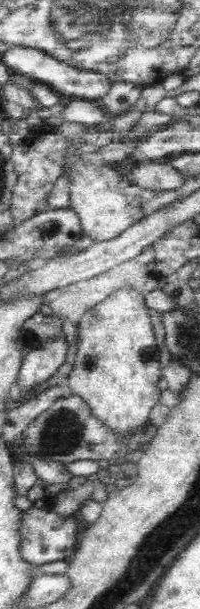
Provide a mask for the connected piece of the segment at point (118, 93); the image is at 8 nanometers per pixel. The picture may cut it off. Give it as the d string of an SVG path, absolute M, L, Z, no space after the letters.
M121 82L112 84L109 92L100 98L96 104L107 121L125 116L137 110L139 98L142 96L142 87L138 83Z

